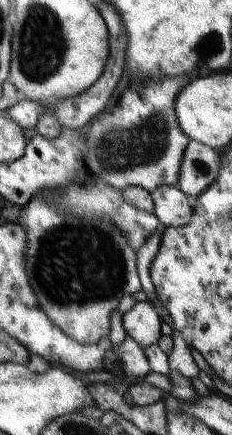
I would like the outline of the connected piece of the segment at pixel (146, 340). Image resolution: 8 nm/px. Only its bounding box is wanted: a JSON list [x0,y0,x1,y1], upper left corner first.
[122,302,163,349]

